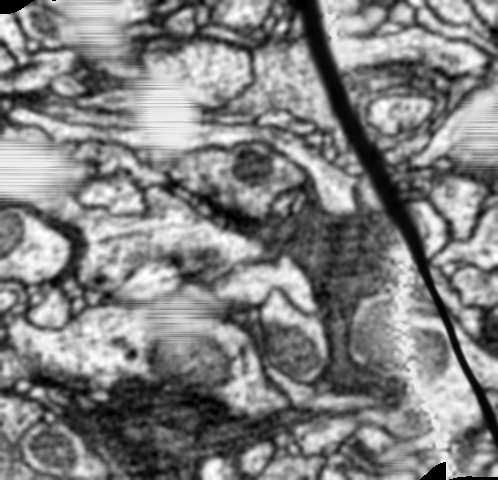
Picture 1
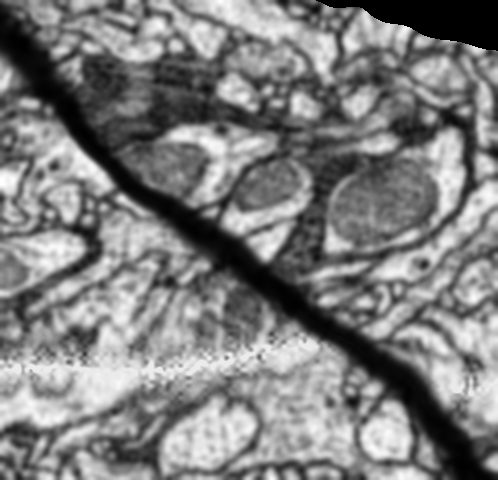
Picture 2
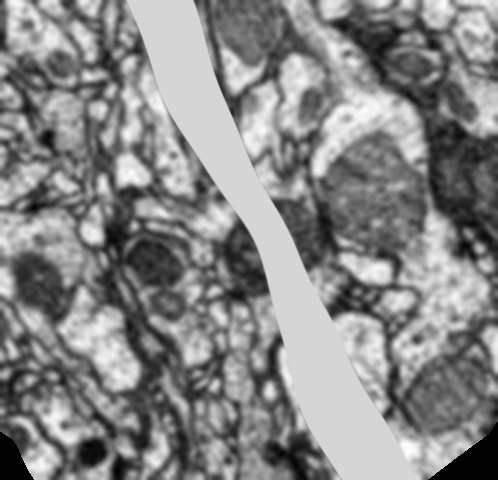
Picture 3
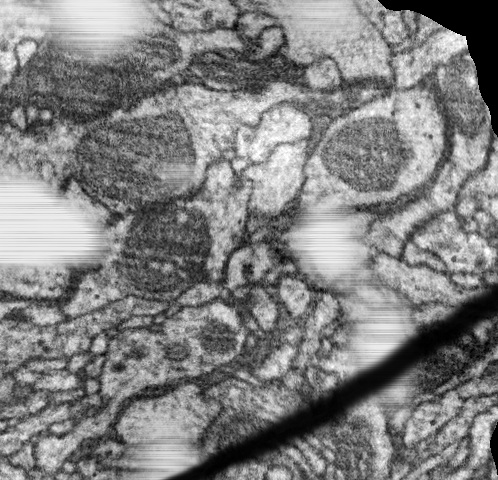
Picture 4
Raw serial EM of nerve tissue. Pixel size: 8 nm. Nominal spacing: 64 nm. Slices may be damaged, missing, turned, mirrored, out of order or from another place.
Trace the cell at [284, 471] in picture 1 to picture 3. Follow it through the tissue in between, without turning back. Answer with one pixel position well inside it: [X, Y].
[438, 14]

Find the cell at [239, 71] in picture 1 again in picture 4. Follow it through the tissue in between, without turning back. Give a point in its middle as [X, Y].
[181, 413]

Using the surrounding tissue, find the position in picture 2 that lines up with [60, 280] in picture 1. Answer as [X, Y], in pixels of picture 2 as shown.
[68, 228]

